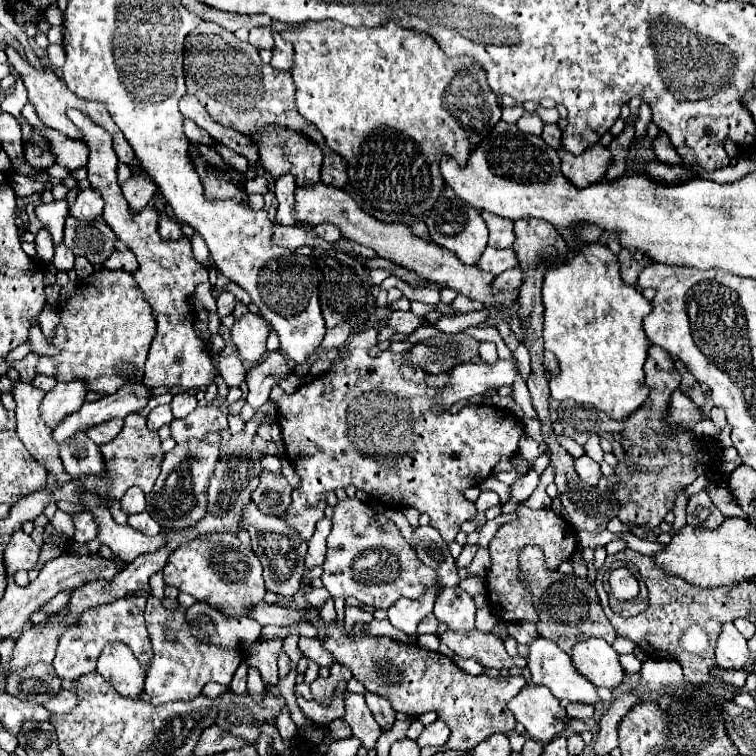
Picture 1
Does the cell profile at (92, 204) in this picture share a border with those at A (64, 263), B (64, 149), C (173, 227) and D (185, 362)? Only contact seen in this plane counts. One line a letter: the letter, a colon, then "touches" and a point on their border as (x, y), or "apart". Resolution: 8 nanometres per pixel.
A: apart
B: apart
C: apart
D: touches (101, 197)

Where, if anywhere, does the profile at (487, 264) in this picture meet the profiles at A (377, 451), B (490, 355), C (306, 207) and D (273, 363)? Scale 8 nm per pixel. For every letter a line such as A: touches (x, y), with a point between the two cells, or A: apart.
A: apart
B: apart
C: touches (486, 271)
D: apart

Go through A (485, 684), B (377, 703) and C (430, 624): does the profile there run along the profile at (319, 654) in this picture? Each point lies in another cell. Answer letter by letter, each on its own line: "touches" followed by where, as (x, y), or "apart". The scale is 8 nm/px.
A: touches (325, 648)
B: apart
C: apart

